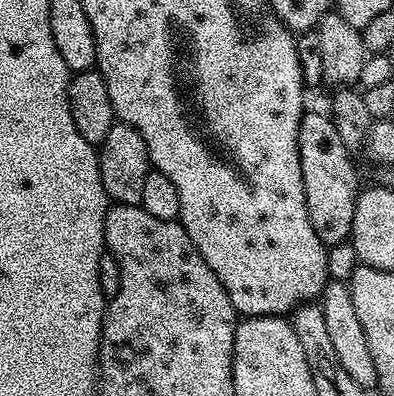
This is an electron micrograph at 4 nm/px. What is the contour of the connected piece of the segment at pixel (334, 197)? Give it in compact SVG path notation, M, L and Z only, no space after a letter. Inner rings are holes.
M307 109L300 120L300 170L304 176L304 190L308 204L308 218L316 236L327 248L348 242L352 232L352 216L356 216L356 200L360 193L355 155L340 140L336 124L329 113Z

